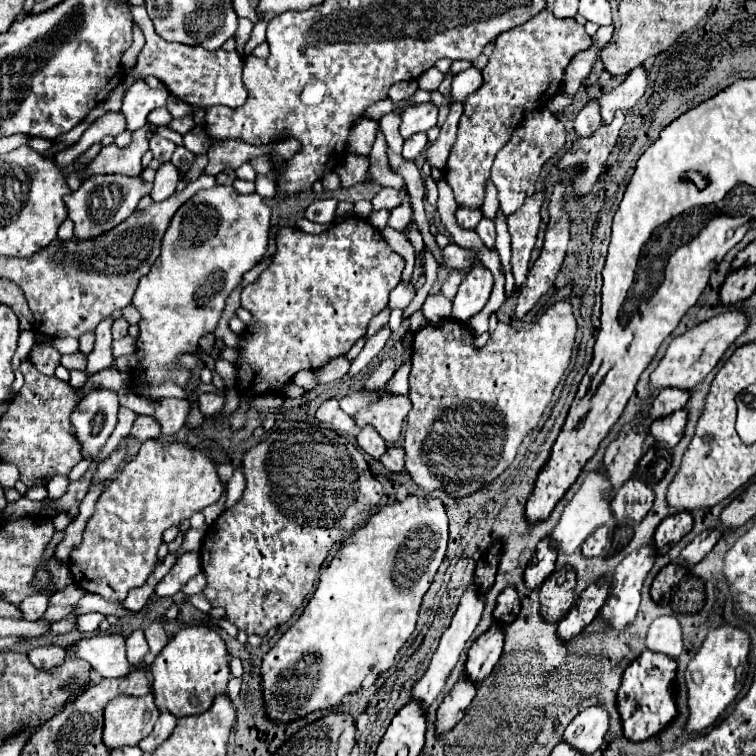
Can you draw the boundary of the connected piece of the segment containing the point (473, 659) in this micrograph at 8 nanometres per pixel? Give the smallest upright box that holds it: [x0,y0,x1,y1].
[464,624,504,686]

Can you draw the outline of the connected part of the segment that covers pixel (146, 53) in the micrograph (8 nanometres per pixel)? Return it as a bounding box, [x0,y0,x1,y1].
[120,6,248,108]

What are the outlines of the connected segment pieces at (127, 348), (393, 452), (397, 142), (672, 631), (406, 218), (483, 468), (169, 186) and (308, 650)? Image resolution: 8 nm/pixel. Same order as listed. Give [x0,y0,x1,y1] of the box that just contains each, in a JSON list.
[[112,336,136,358],[380,446,404,472],[380,112,404,154],[646,616,682,658],[388,200,414,230],[404,298,578,496],[152,162,180,202],[262,496,448,722]]

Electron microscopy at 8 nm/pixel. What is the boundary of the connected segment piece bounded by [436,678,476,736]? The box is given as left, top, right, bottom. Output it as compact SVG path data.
M460 678L458 684L446 694L446 698L442 700L438 714L436 714L436 734L446 734L450 728L454 728L462 716L464 710L468 708L468 704L472 702L476 694L476 686L472 682L468 682L466 678Z

